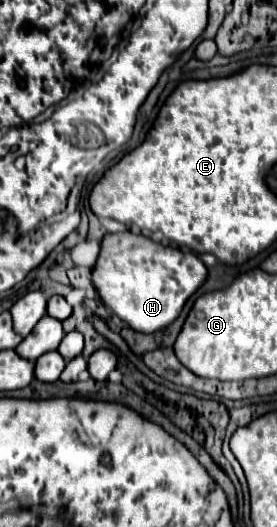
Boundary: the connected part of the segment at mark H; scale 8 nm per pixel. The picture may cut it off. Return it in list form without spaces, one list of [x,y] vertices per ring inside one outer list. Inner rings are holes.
[[[130,231],[108,233],[92,269],[92,281],[102,303],[138,333],[156,333],[174,323],[186,301],[202,287],[206,275],[208,269],[196,253],[164,247]]]

